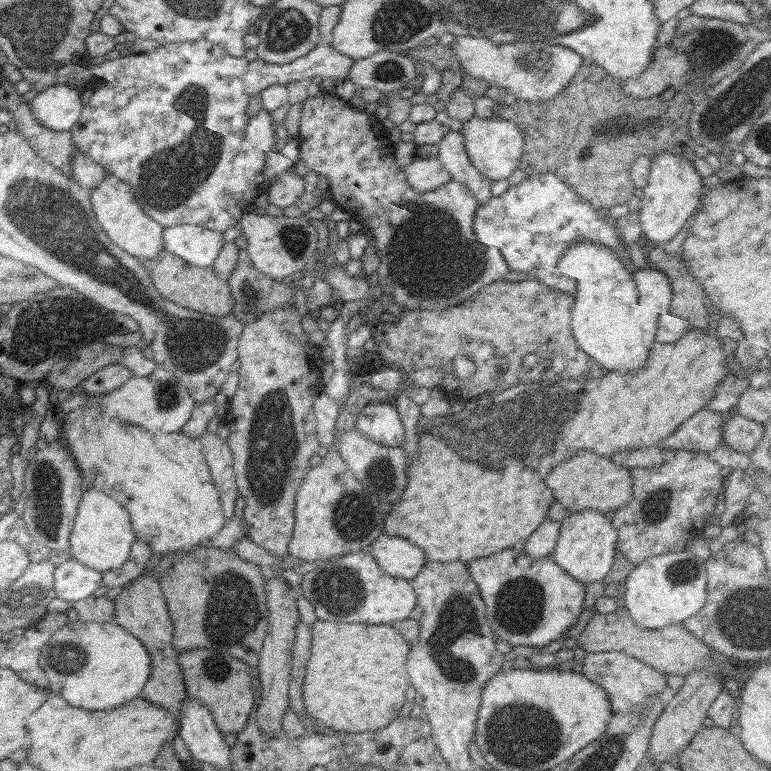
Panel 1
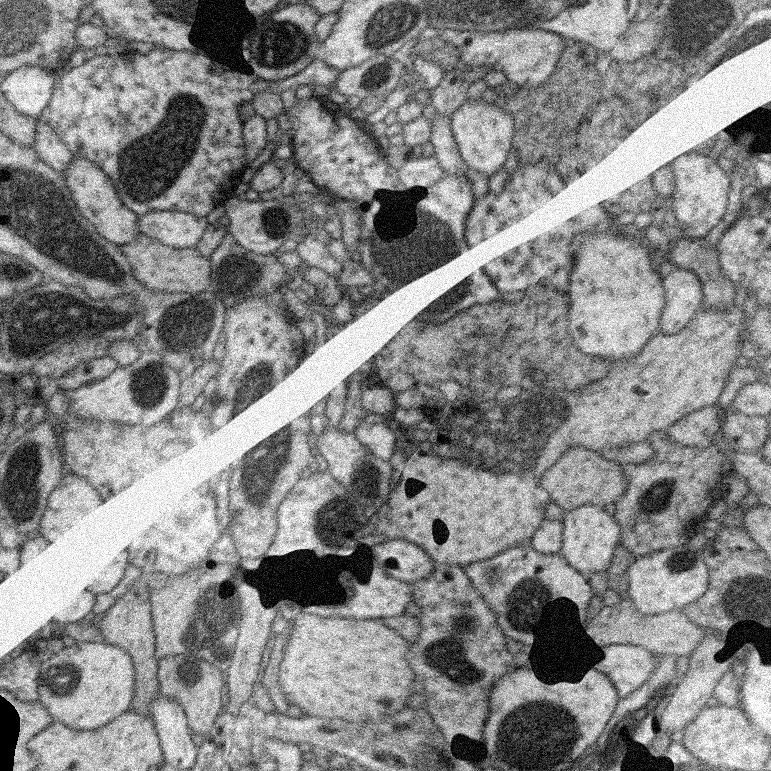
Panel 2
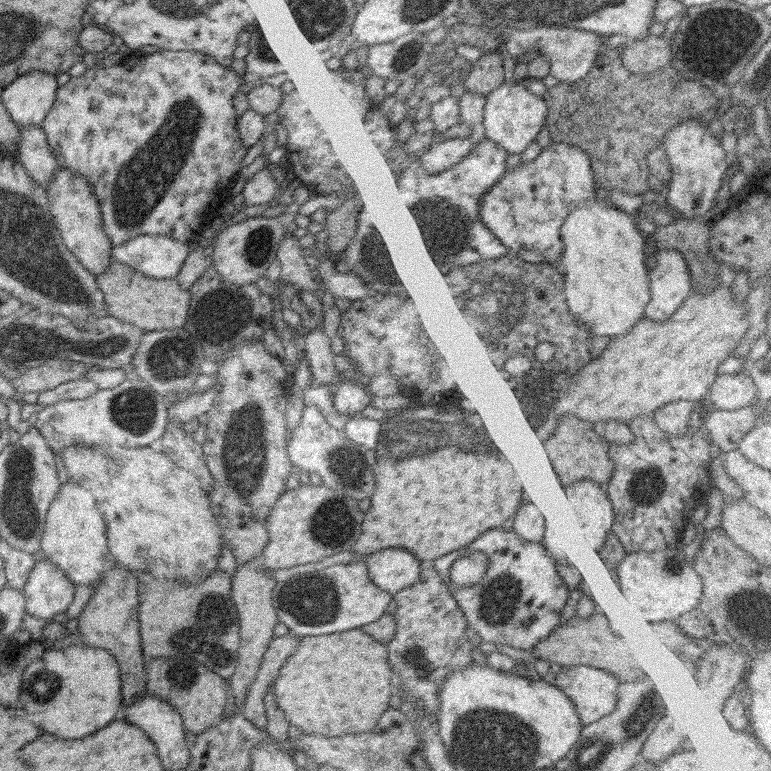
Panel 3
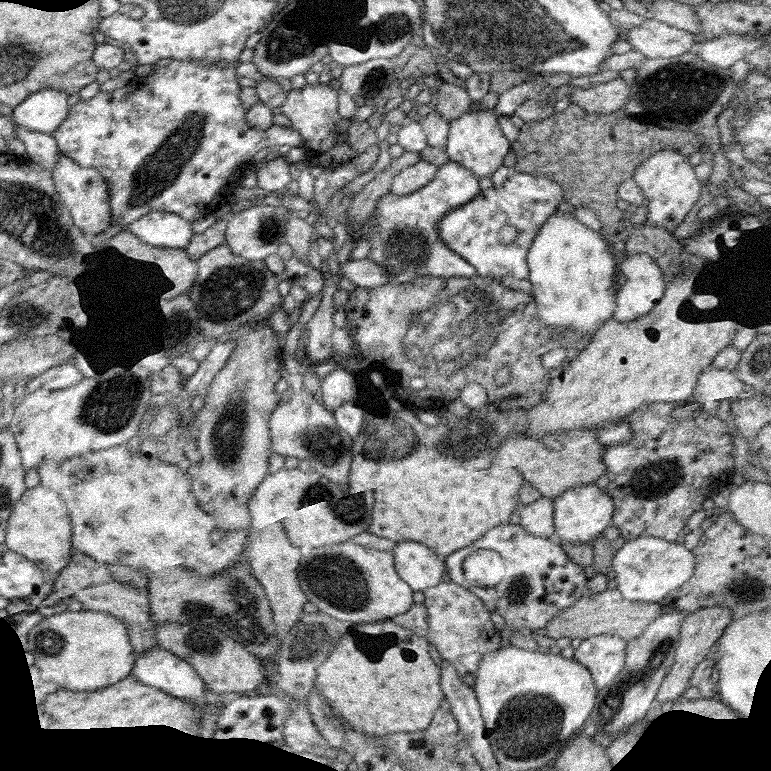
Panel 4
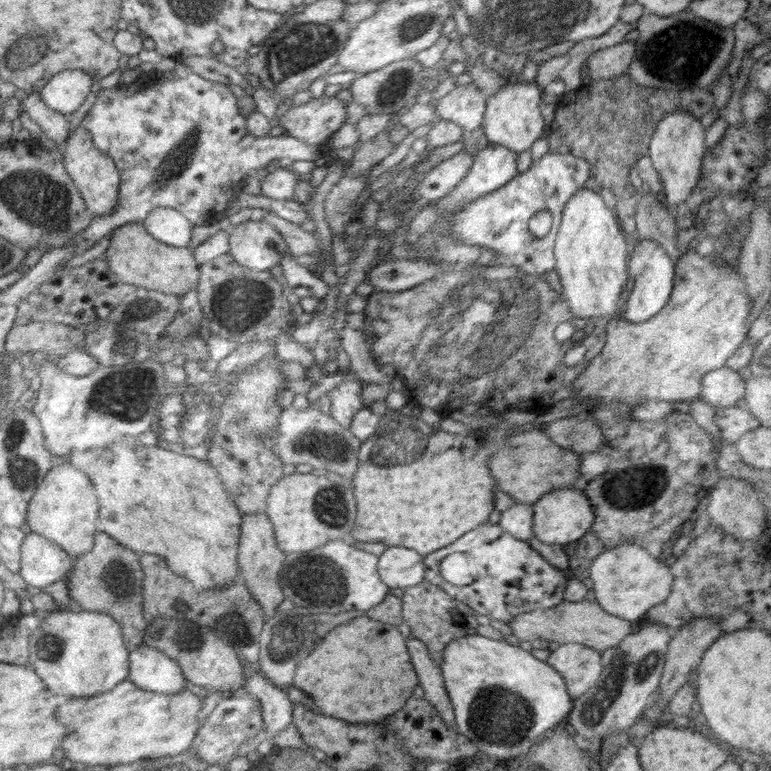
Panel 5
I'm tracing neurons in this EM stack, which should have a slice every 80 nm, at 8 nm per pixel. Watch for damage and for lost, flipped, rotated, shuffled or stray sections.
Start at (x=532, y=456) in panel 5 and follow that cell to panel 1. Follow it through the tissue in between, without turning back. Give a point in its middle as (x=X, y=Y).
(x=587, y=481)

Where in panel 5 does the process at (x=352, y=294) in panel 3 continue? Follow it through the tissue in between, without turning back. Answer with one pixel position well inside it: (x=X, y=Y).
(x=392, y=275)

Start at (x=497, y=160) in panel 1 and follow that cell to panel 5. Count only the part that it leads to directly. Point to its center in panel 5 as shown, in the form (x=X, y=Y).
(x=514, y=116)

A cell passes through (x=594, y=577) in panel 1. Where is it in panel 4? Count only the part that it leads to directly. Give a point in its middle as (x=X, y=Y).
(x=583, y=513)

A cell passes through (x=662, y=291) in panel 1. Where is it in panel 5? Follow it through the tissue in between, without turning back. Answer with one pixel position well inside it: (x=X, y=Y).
(x=653, y=273)

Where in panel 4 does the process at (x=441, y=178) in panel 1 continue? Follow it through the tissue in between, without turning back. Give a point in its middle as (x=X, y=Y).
(x=413, y=179)

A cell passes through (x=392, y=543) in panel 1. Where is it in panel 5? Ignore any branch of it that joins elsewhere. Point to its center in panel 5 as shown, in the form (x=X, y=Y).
(x=401, y=568)

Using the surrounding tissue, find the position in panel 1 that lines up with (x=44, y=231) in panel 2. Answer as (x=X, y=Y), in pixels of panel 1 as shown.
(x=56, y=236)

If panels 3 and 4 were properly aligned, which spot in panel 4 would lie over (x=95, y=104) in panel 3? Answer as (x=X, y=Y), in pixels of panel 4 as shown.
(x=106, y=116)

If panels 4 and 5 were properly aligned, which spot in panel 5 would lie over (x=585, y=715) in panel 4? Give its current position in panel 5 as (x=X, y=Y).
(x=564, y=721)

